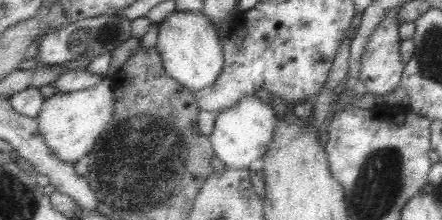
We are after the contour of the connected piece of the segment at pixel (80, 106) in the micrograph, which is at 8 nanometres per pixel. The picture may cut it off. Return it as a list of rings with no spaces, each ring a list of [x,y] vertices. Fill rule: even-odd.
[[[106,76],[86,90],[56,93],[44,100],[37,114],[38,130],[58,160],[76,163],[92,150],[97,138],[106,130],[114,110],[113,82]]]

